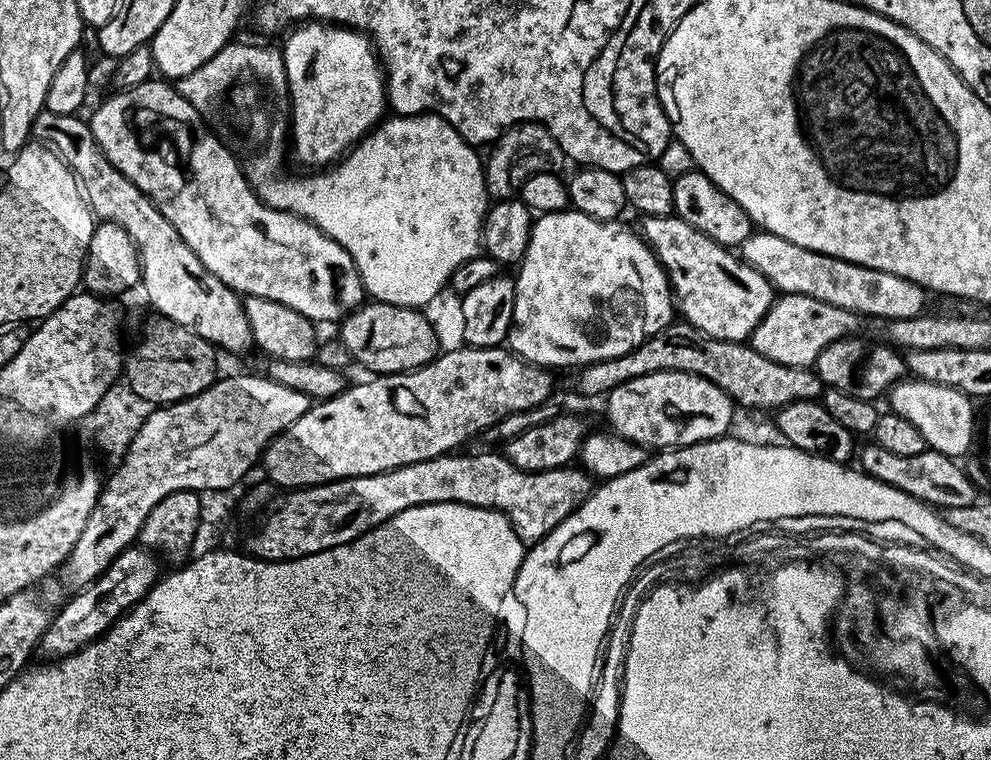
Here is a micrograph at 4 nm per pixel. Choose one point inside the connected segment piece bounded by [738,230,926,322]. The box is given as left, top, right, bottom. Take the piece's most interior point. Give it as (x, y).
(789, 268)

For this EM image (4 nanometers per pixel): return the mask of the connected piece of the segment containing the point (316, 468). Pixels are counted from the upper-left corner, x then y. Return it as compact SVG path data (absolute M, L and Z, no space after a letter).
M459 346L453 352L441 351L435 360L412 372L376 374L372 380L345 387L334 398L313 403L298 422L275 436L262 453L262 468L277 489L295 490L345 480L351 476L369 476L389 472L410 462L426 462L435 456L447 456L471 436L478 437L512 412L528 411L553 399L549 369L530 364L504 346L474 348Z

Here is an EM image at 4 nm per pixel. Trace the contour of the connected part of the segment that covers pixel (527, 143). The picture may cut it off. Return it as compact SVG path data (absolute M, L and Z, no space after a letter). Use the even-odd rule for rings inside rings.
M535 122L515 124L513 128L506 129L491 145L490 151L492 153L483 161L484 184L493 201L513 199L534 174L559 173L560 167L566 164L562 146L558 146L548 128Z

